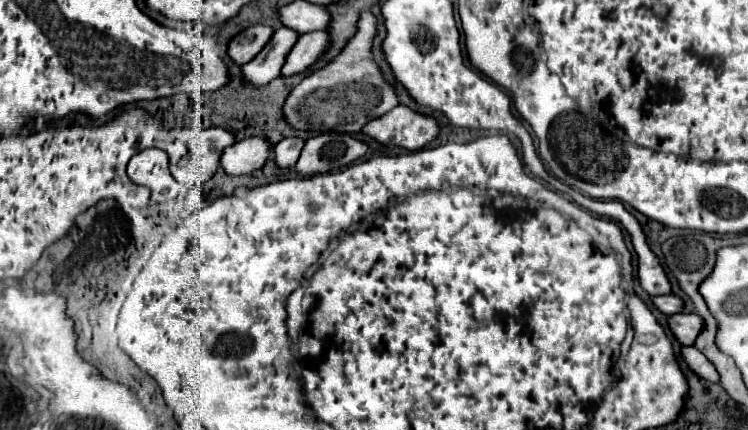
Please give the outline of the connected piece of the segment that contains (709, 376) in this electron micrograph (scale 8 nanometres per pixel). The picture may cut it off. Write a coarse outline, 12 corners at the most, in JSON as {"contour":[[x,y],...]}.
{"contour":[[696,347],[682,357],[700,379],[718,383],[716,369]]}

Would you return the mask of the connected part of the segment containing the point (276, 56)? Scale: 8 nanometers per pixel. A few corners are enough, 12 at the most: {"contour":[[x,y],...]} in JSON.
{"contour":[[276,29],[264,49],[242,65],[252,87],[280,77],[298,33]]}

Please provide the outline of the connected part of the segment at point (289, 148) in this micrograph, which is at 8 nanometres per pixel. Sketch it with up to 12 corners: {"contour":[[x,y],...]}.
{"contour":[[282,139],[274,147],[278,167],[294,167],[304,139]]}

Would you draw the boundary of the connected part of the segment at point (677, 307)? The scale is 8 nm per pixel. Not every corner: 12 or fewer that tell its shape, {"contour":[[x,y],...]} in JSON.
{"contour":[[676,295],[652,297],[652,305],[674,315],[682,311],[682,299]]}

